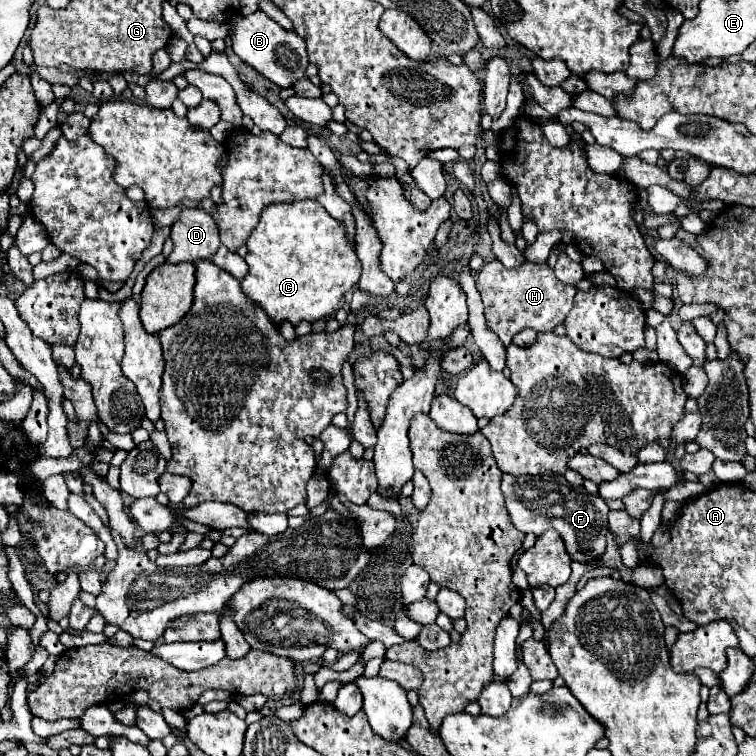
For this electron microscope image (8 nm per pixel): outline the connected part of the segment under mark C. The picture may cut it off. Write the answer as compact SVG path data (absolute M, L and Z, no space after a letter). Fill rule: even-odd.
M304 199L304 201L292 201L292 203L276 203L262 211L258 227L252 231L246 253L246 263L250 267L248 275L240 281L242 291L254 299L276 323L290 321L292 325L298 325L300 321L318 321L328 319L338 309L340 299L346 291L350 291L354 285L358 285L362 275L362 265L356 255L354 243L346 235L346 227L342 221L330 217L330 213L316 201L316 199Z

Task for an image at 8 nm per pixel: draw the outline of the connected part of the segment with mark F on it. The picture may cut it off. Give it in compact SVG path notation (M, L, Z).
M502 475L502 493L512 523L522 533L534 533L536 537L548 529L556 529L572 559L582 563L594 563L606 549L608 529L608 505L602 497L588 493L582 485L570 485L564 477L532 477L532 475Z

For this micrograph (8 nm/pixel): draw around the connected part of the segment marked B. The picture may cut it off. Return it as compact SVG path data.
M256 11L252 15L234 21L232 49L242 61L252 65L258 73L262 73L266 79L280 85L282 89L292 87L300 79L306 79L308 55L306 55L304 39L298 37L294 31L282 29L274 19L270 19L262 11Z

